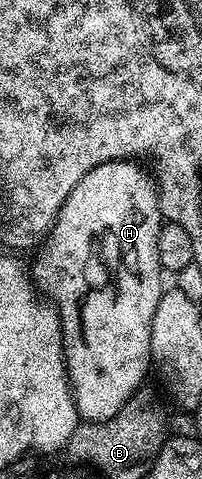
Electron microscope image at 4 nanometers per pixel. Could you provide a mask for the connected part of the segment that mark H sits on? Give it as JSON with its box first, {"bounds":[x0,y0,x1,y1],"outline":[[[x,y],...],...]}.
{"bounds":[31,159,163,423],"outline":[[[116,159],[91,169],[71,189],[71,197],[63,201],[56,223],[36,252],[37,260],[31,263],[33,282],[51,300],[61,318],[69,390],[77,402],[78,416],[86,423],[102,423],[115,417],[130,397],[142,390],[141,382],[151,371],[151,317],[155,317],[155,305],[159,305],[163,294],[157,248],[163,216],[154,176],[141,165],[131,159]]]}

